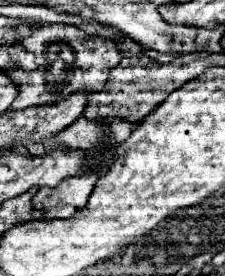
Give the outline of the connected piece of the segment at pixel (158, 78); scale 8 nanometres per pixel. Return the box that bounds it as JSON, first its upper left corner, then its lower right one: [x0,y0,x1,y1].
[83,53,207,123]

